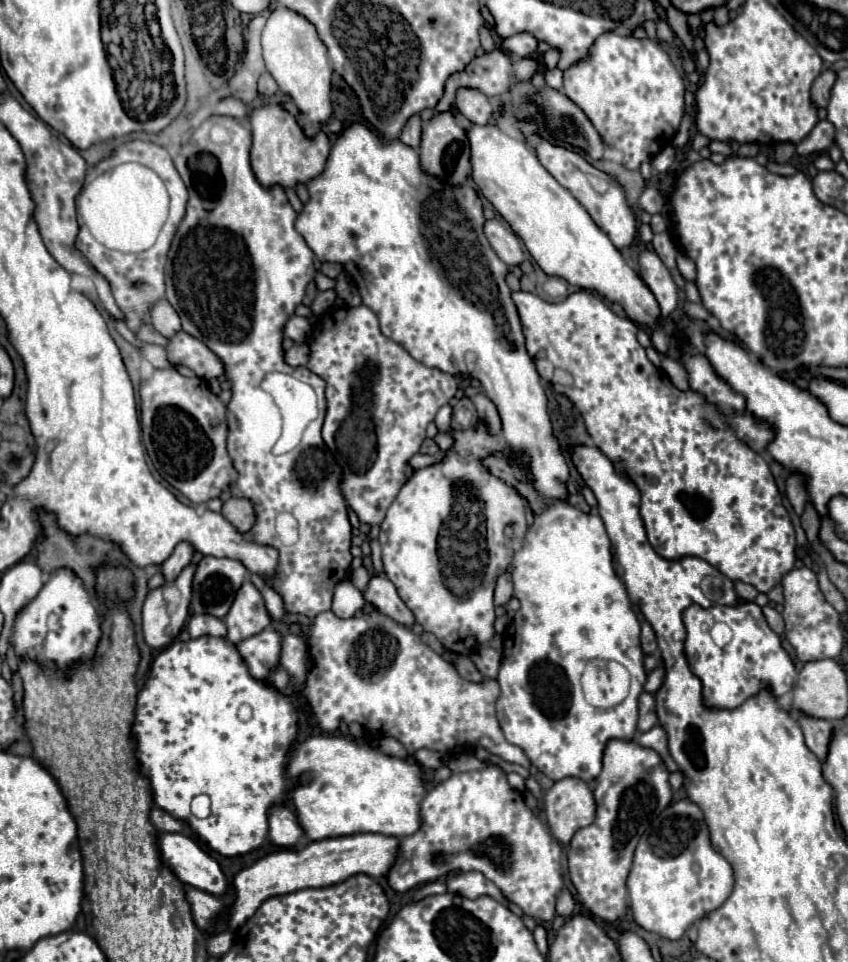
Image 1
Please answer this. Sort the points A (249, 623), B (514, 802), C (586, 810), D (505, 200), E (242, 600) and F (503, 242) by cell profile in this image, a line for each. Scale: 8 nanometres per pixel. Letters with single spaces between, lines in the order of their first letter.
A E
B
C
D
F

